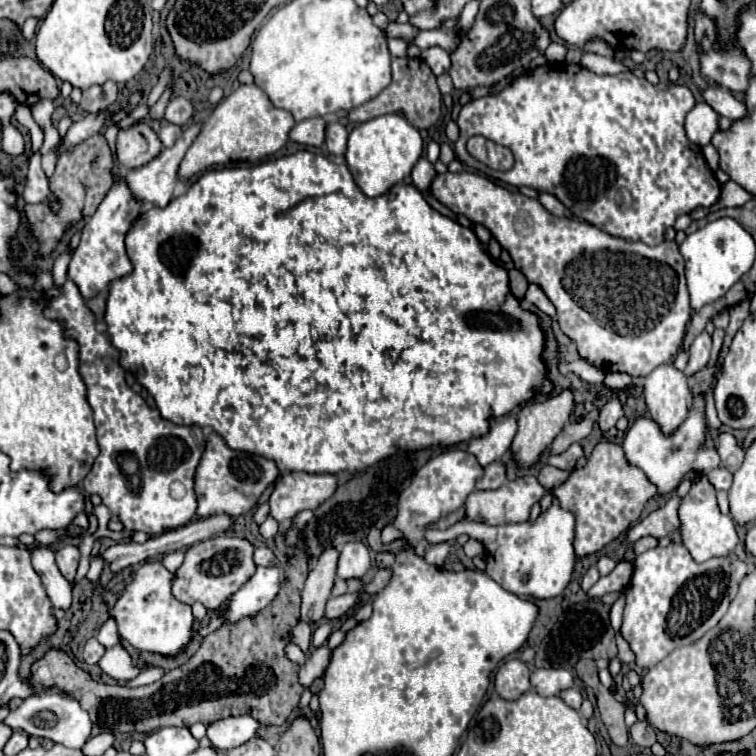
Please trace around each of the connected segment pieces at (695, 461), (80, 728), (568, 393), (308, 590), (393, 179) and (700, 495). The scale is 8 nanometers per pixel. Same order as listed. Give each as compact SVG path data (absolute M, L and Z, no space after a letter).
M714 362L714 364L706 364L702 370L698 370L692 376L692 402L690 402L688 416L678 426L678 430L674 430L672 434L664 434L660 430L660 426L648 416L636 418L634 424L626 430L626 436L622 442L624 456L626 456L628 464L640 468L646 474L646 478L656 486L658 498L672 494L686 474L708 474L710 470L720 466L718 452L706 448L706 444L704 444L706 430L708 430L708 422L706 422L706 414L704 414L706 412L706 394L712 388L712 384L720 372L722 372L722 366L718 362Z
M60 690L26 698L18 710L10 712L4 718L4 724L8 724L12 730L24 730L26 734L36 738L50 738L58 744L64 744L66 748L82 748L92 732L92 722L86 710L82 710L78 702L74 702L74 698L66 698L66 694L62 694Z
M570 388L562 390L556 396L548 396L542 402L526 402L518 412L518 434L512 442L512 454L522 466L530 466L540 460L542 452L552 444L556 434L562 430L562 426L568 422L570 414L574 410L574 394Z
M324 548L324 552L318 556L314 568L308 574L306 586L302 590L302 620L308 624L314 624L324 618L324 606L334 586L336 562L338 550Z
M384 114L374 120L358 124L348 138L346 162L354 176L354 182L366 196L382 196L394 184L402 182L422 156L422 136L398 114Z
M706 476L696 478L692 482L690 492L684 498L680 498L678 516L680 516L682 544L688 548L688 552L692 554L692 558L696 562L704 562L708 558L726 556L726 554L734 552L734 546L738 544L734 520L720 512L720 508L716 504L716 490L714 490L714 486L710 484L710 480Z

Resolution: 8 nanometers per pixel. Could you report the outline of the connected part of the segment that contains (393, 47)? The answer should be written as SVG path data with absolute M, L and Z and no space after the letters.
M390 38L388 40L388 48L390 48L390 54L392 56L398 56L398 58L402 58L402 56L408 56L408 42L404 42L404 40L396 40L396 38Z

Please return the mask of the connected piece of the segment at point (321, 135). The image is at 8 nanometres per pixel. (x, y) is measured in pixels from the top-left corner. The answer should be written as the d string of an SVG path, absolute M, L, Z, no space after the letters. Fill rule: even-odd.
M320 116L302 120L292 128L290 138L306 146L322 146L326 140L326 120Z

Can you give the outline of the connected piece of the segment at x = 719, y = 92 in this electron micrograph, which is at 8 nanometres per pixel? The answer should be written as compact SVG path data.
M720 86L706 88L706 90L702 92L702 96L704 96L704 100L706 100L718 114L730 118L732 122L746 116L746 106L744 106L744 102L738 100L732 92L722 90Z

